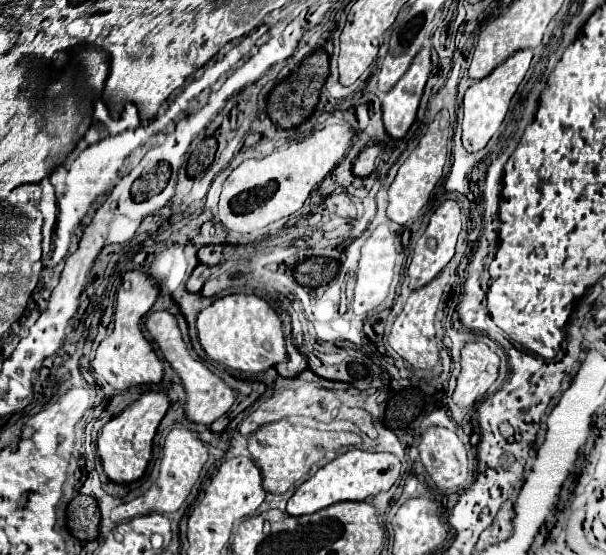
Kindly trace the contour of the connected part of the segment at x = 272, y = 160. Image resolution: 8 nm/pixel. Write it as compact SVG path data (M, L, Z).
M328 125L300 143L276 149L264 159L248 159L238 165L224 183L218 219L228 231L252 233L282 217L296 213L324 177L346 157L352 147L354 129L350 125Z

